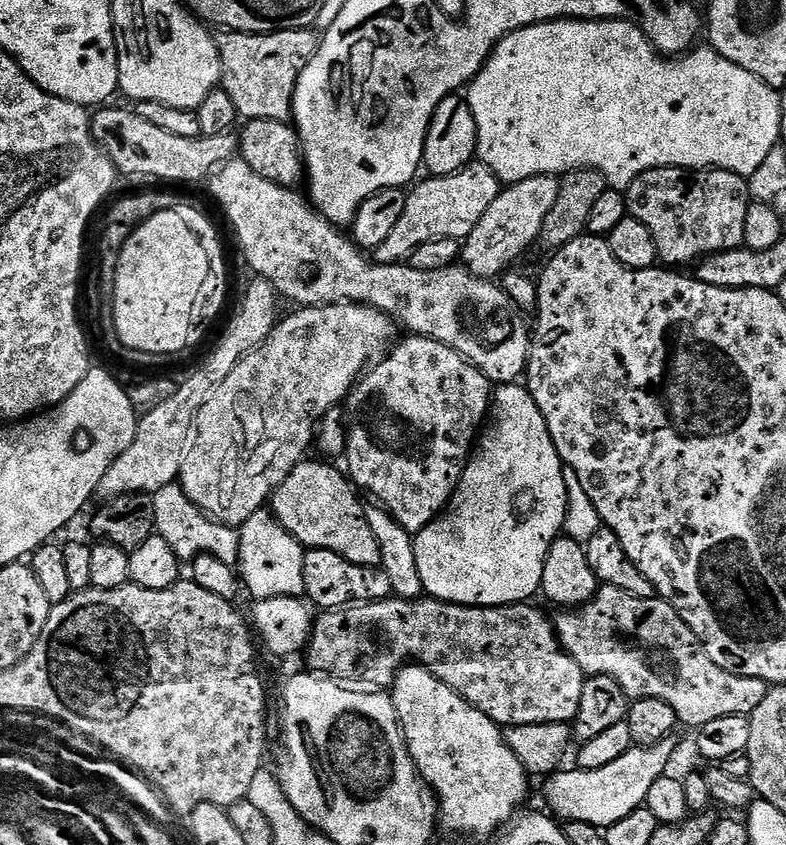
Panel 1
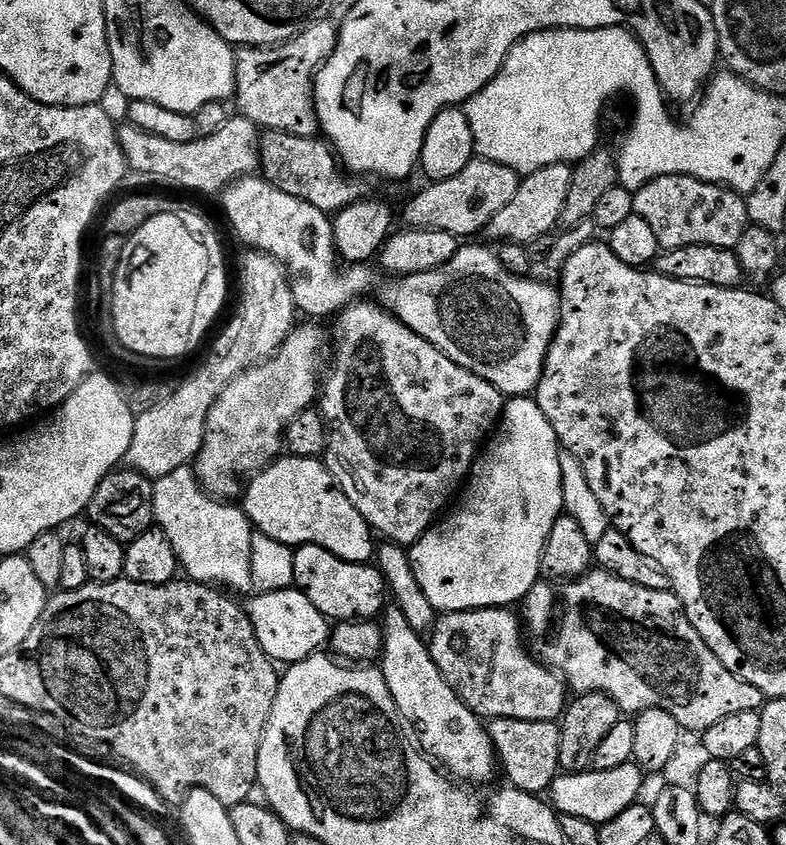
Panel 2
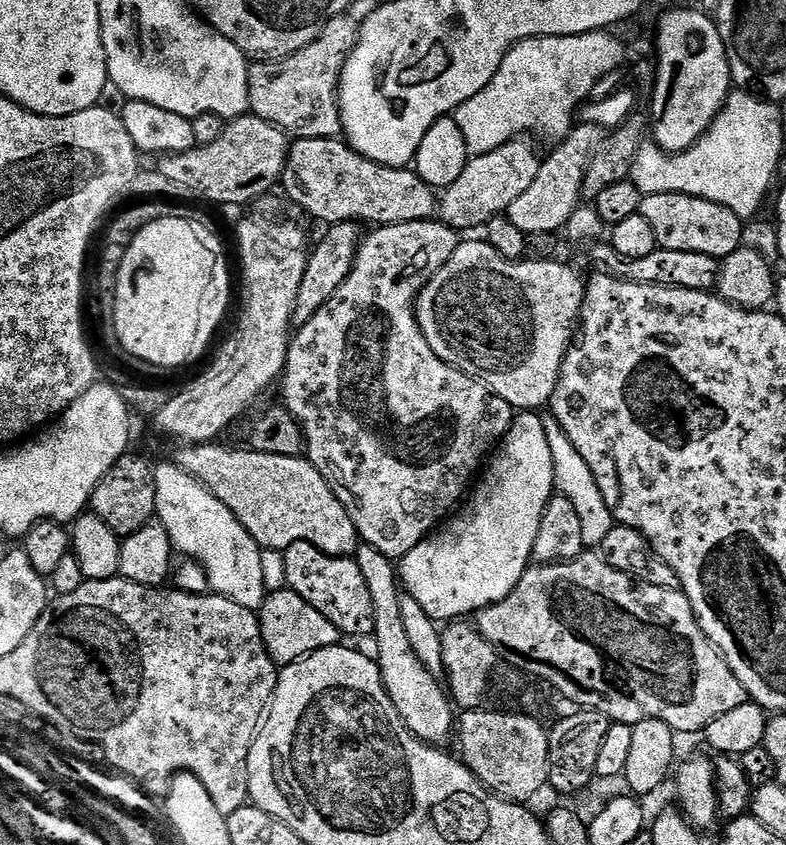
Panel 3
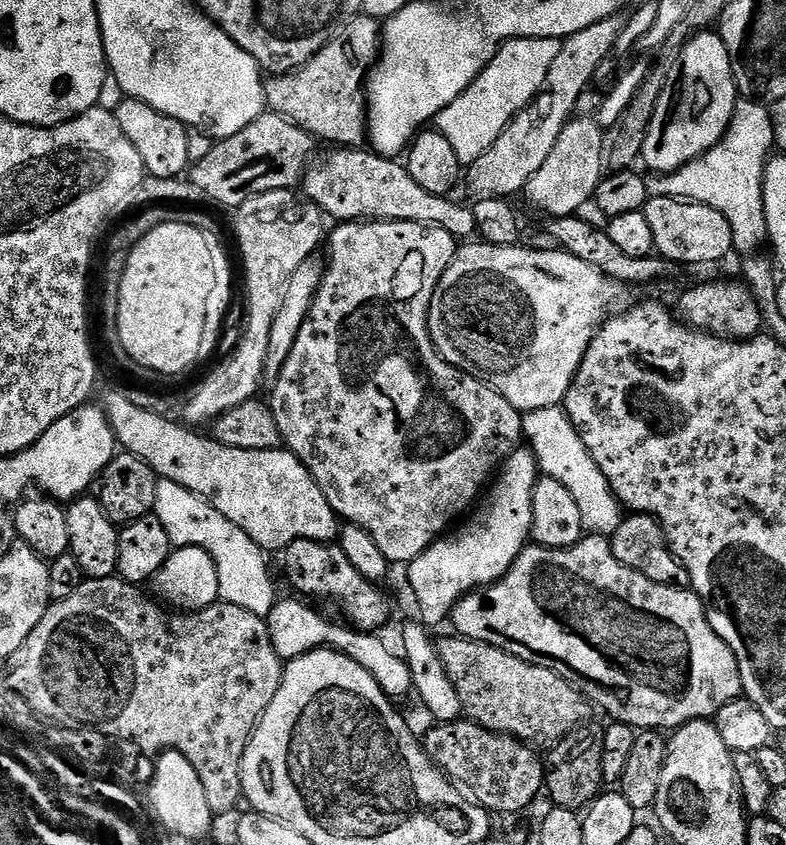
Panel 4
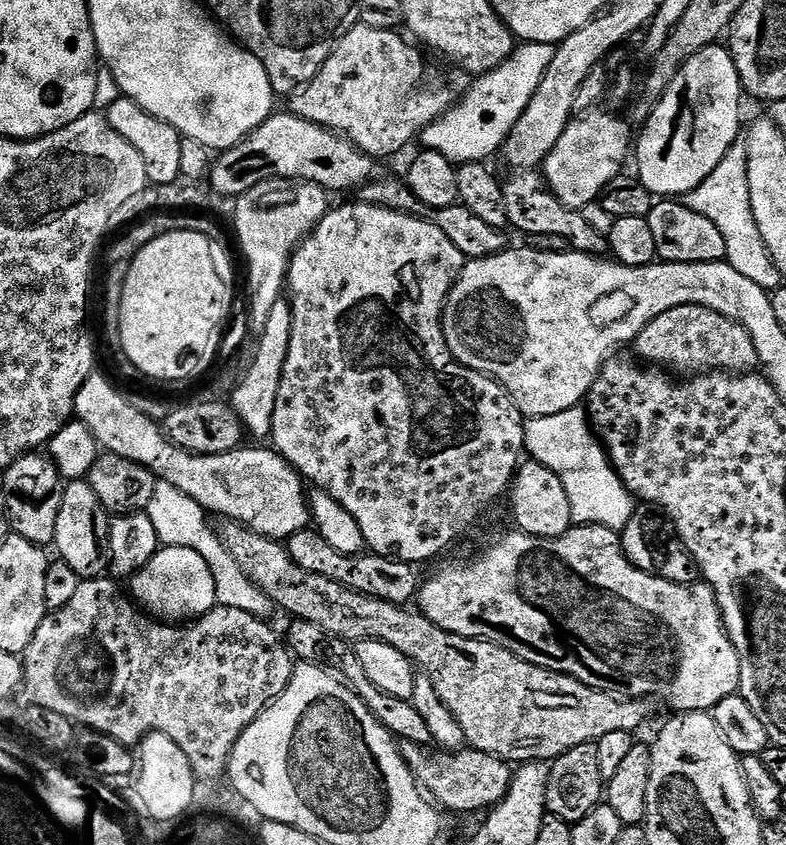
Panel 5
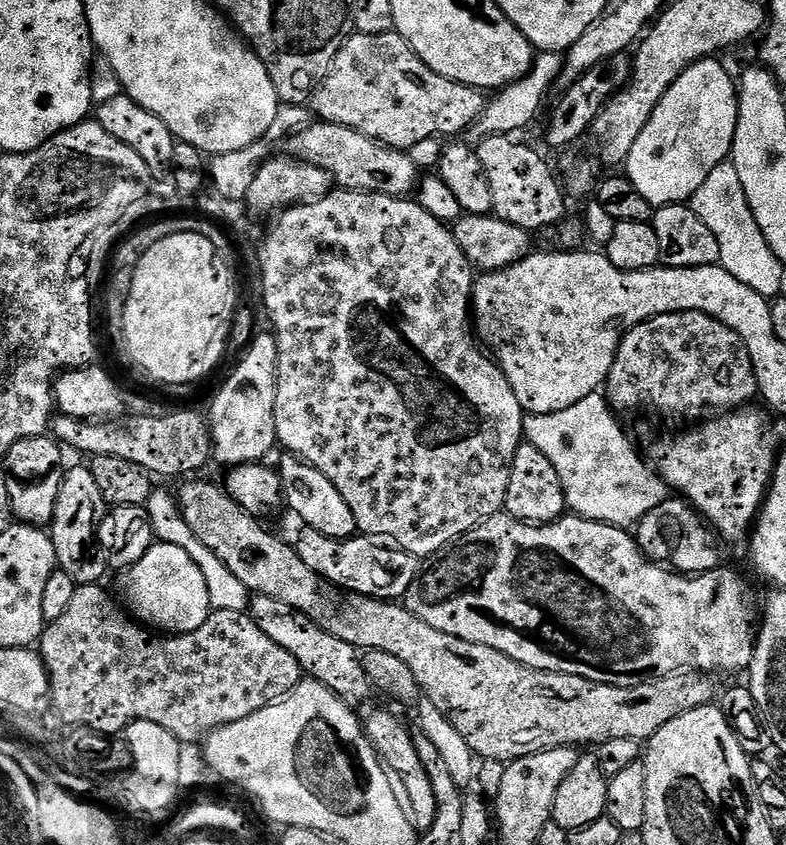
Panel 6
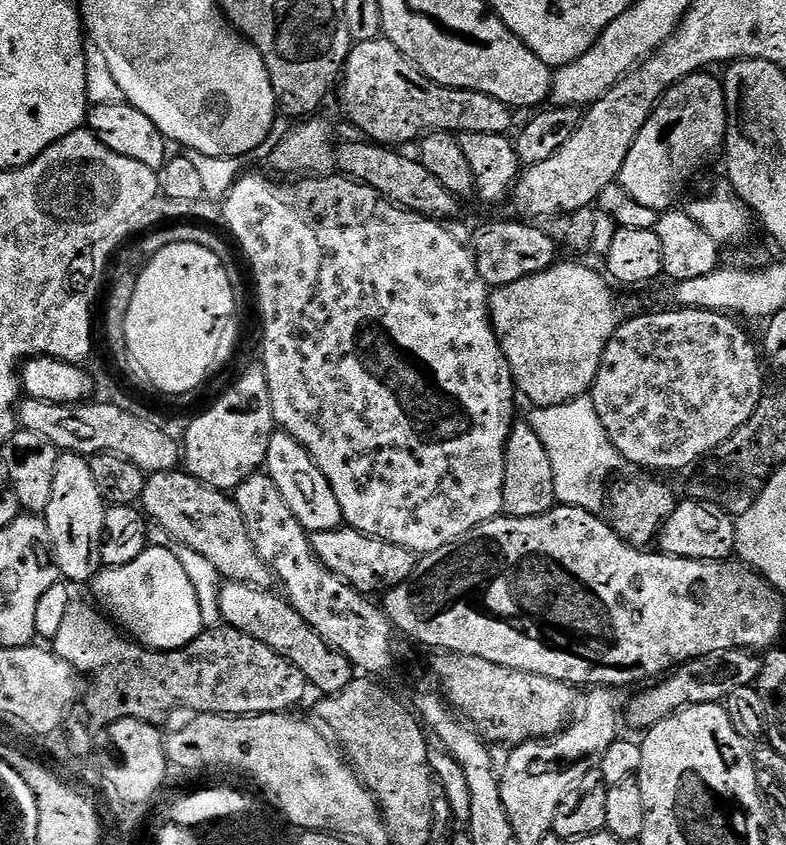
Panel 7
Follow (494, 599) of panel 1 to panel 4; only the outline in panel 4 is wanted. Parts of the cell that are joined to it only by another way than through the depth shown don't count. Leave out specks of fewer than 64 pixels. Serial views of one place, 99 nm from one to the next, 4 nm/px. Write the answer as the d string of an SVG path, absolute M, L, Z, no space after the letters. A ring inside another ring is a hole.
M531 447L517 448L504 461L475 511L459 527L435 540L425 552L418 554L418 558L407 565L408 584L420 603L419 619L425 625L433 626L443 620L445 623L463 596L495 584L508 573L518 554L529 543L534 486L541 475Z

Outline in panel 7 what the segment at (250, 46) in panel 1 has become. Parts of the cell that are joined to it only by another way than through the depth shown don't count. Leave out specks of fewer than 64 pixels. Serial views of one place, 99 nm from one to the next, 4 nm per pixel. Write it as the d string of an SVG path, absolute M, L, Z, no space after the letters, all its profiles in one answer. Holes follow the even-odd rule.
M386 39L379 40L361 40L353 43L352 52L348 56L348 61L344 63L344 71L342 73L342 83L338 88L338 96L340 92L340 100L344 103L344 112L352 119L352 124L356 128L361 128L365 132L369 141L382 144L385 146L404 146L400 144L408 144L411 142L419 141L421 136L428 132L473 132L474 134L498 134L499 136L505 135L509 130L508 127L512 124L512 116L514 116L513 109L508 105L498 102L498 98L490 98L490 94L482 94L481 92L471 92L470 90L462 90L461 88L447 88L438 82L431 80L428 75L423 72L410 58L406 58L402 54L402 50L398 50L398 46L394 46L394 42Z

